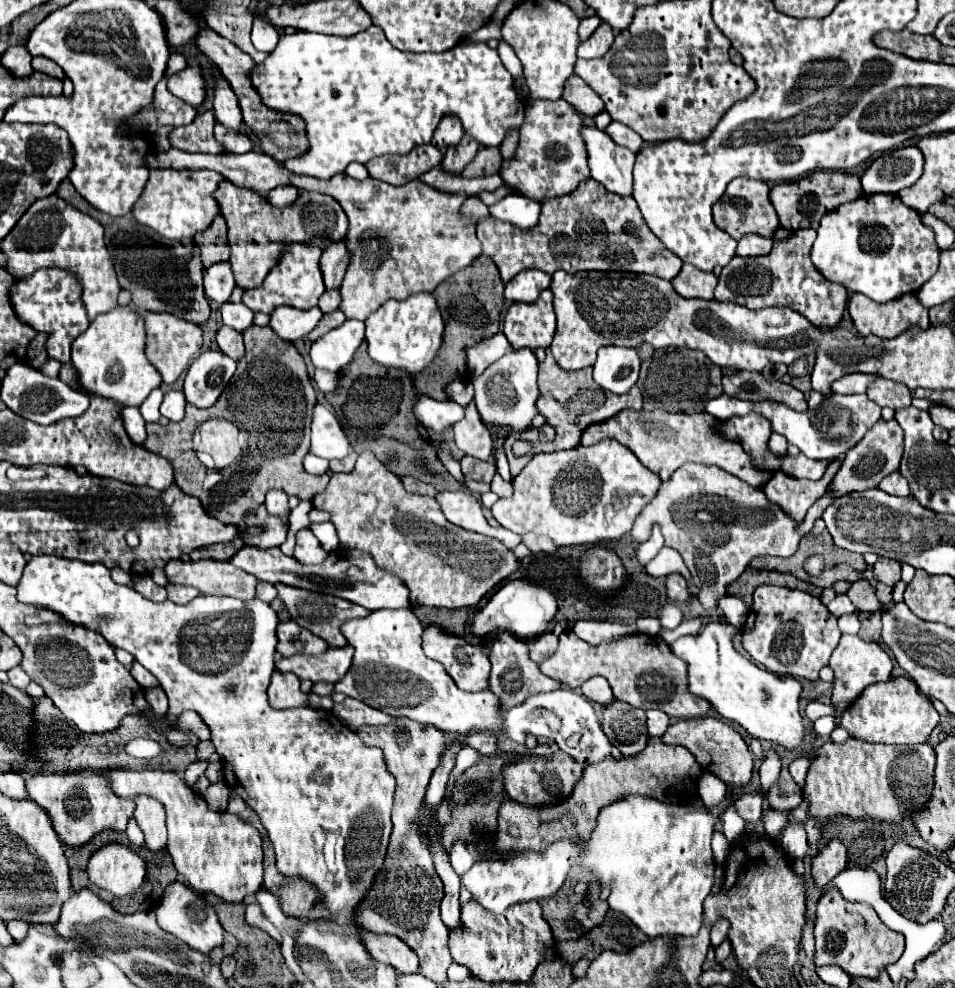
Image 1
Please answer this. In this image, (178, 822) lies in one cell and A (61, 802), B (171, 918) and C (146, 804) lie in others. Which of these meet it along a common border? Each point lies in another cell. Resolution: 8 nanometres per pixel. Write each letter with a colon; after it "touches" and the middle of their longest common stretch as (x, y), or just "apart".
A: touches (113, 790)
B: touches (189, 887)
C: touches (164, 812)

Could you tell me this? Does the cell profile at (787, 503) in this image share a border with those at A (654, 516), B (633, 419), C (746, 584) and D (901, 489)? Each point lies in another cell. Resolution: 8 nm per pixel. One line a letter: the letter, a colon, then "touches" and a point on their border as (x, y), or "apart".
A: touches (778, 506)
B: touches (768, 480)
C: apart
D: apart

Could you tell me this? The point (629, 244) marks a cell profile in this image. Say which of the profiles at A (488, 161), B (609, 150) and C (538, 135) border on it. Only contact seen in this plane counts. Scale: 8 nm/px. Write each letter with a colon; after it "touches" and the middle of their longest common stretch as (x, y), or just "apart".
A: apart
B: touches (607, 189)
C: touches (568, 192)

